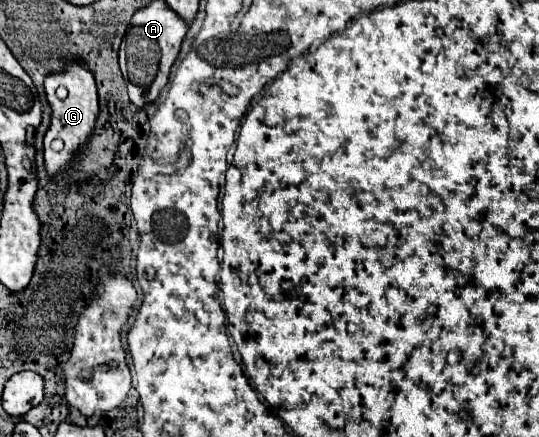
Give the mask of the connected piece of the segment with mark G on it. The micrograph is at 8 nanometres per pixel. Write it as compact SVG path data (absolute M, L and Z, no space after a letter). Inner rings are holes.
M70 60L62 72L48 74L44 80L44 92L46 92L48 104L52 108L50 128L44 136L44 158L46 158L46 170L50 172L50 176L54 176L74 158L74 152L92 134L96 116L98 116L98 94L96 94L96 84L94 84L94 76L92 76L90 68L80 64L78 60L74 60L74 62ZM62 88L66 90L66 96L58 96L58 90L62 90Z

